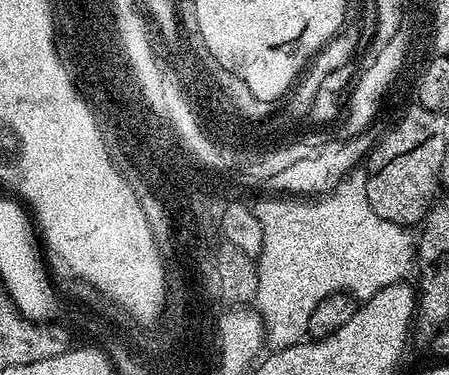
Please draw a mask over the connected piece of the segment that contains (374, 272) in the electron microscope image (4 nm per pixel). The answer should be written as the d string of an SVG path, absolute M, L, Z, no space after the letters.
M357 198L351 202L357 206L353 212L341 212L341 226L333 218L333 214L313 216L305 212L291 214L275 214L283 220L283 228L269 228L267 218L273 214L263 210L263 220L259 220L263 232L269 234L269 256L257 256L257 277L259 286L255 297L255 311L265 326L265 343L270 349L290 348L306 339L311 322L311 310L323 302L323 298L344 292L346 296L357 302L371 299L379 290L392 284L400 284L406 279L409 271L415 268L415 236L408 227L387 222L387 218L375 220L375 210L371 210L371 202L367 198Z

